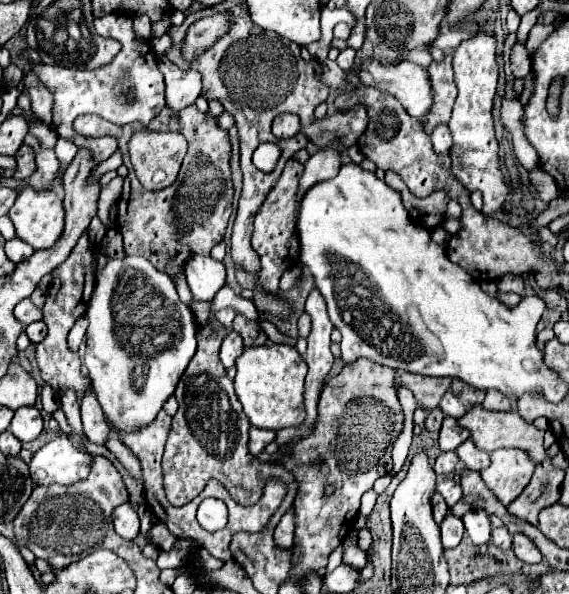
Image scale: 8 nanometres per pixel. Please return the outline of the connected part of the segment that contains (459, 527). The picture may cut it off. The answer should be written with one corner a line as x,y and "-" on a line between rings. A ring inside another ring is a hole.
450,513
442,521
440,529
442,529
442,545
444,545
444,549
456,547
460,543
460,539
464,537
464,525
462,525
462,521
458,517
450,515

